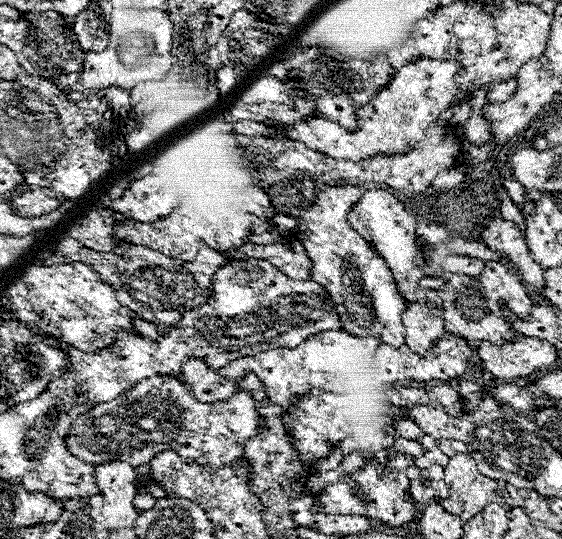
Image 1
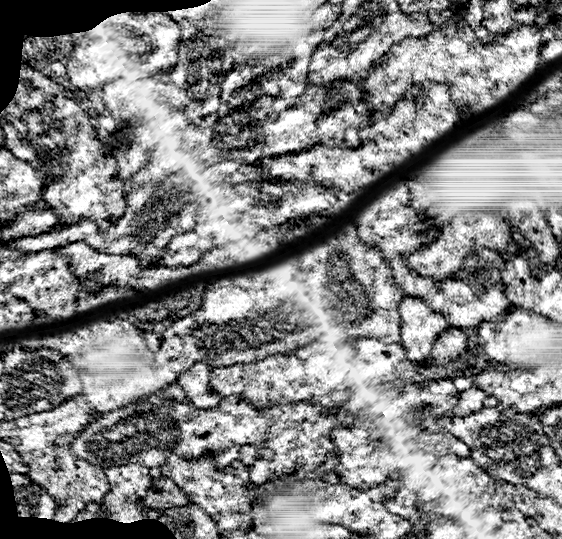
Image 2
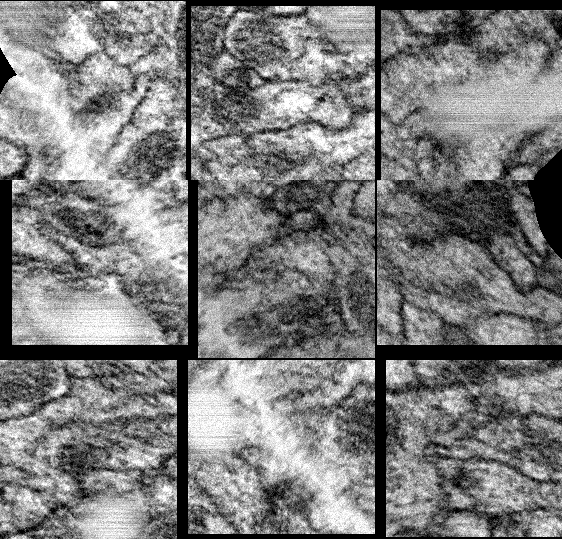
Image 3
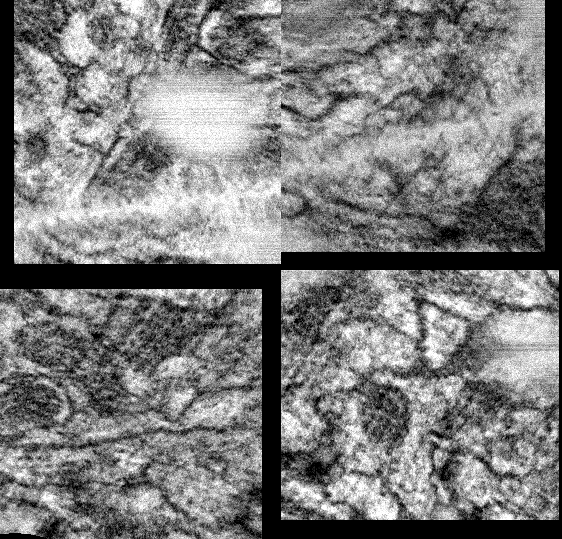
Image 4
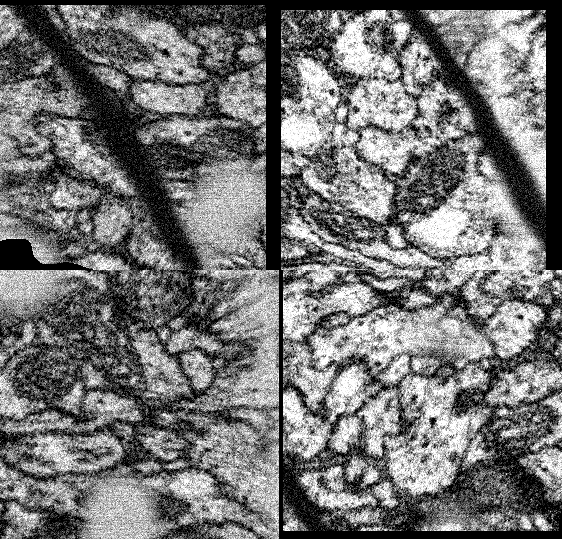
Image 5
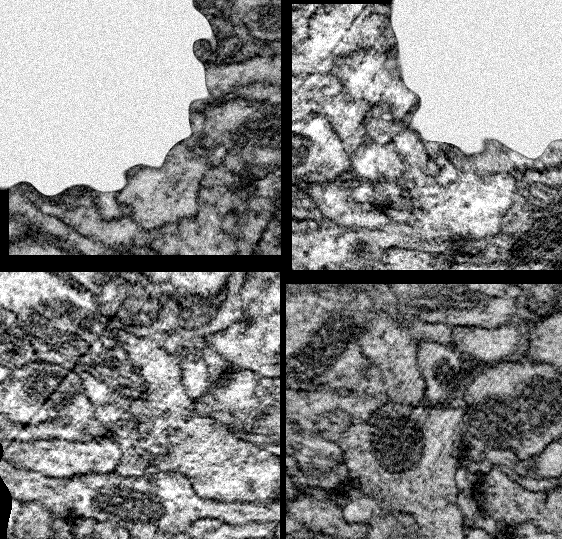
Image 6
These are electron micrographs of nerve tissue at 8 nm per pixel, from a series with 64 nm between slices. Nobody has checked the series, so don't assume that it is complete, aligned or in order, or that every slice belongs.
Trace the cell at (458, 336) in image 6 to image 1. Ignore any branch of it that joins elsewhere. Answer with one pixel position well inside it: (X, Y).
(525, 357)

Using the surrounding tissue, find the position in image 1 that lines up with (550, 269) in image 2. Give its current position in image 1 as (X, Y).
(534, 298)

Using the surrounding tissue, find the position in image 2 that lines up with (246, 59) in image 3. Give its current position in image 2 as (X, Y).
(254, 75)

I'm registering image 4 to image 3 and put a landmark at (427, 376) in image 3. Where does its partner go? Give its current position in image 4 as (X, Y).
(434, 361)

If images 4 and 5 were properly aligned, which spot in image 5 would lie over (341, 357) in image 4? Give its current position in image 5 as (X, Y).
(60, 92)

